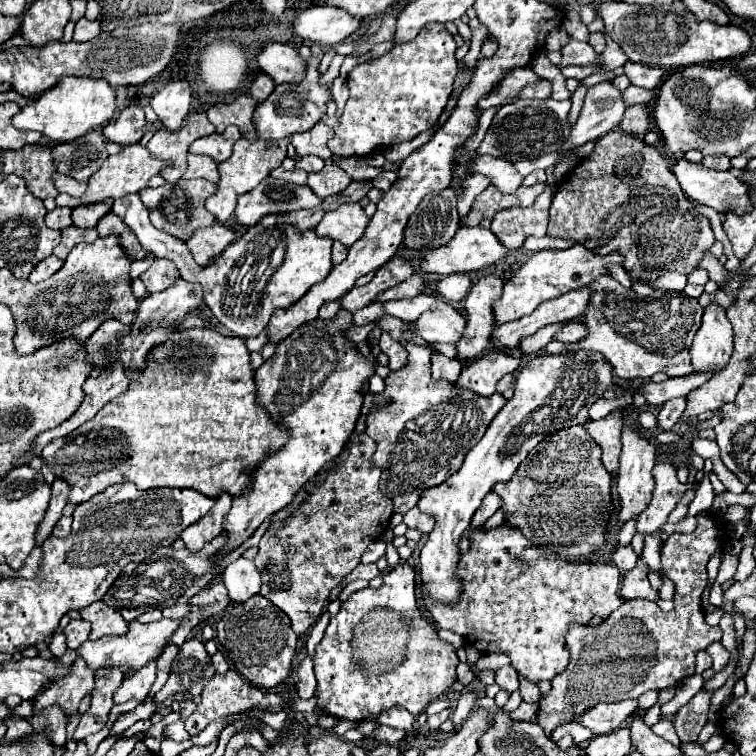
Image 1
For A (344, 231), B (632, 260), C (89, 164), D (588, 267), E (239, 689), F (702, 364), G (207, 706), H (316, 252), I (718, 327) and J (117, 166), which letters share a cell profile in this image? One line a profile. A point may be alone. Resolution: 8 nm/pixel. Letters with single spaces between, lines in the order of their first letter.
A
B
C
D
E G
F I
H
J

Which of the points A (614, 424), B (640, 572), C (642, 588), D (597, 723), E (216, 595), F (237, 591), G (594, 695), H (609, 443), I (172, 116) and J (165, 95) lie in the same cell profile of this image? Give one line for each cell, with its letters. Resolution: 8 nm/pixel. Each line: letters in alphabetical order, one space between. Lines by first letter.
A H
B C
D
E
F
G
I J

